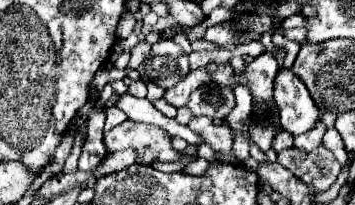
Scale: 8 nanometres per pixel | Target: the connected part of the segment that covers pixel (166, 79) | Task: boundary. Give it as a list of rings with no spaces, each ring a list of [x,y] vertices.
[[[159,40],[151,46],[149,56],[137,70],[145,82],[159,84],[167,90],[189,74],[189,60],[179,44],[173,40]]]

